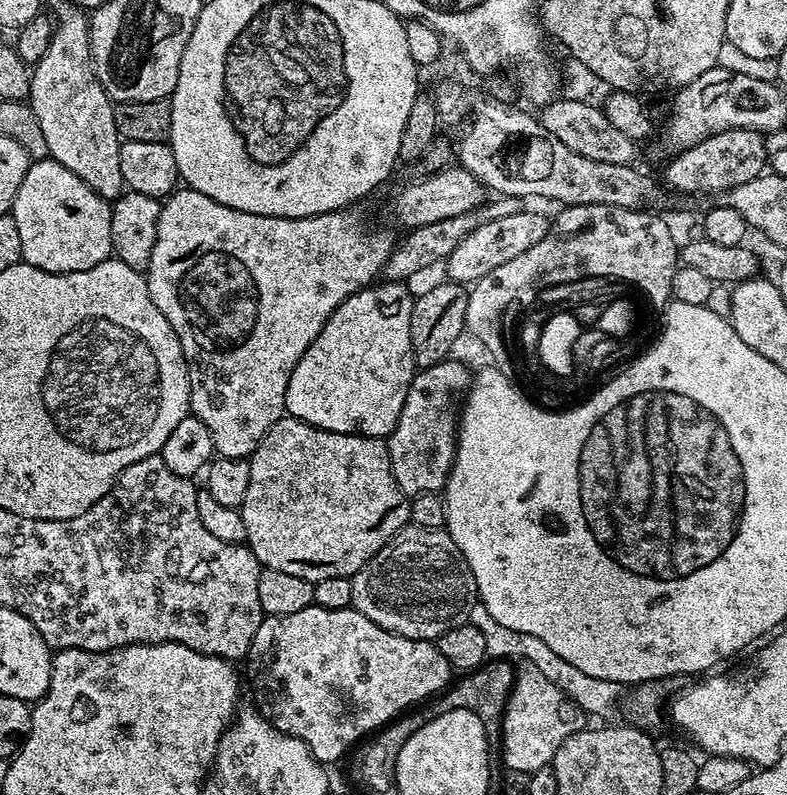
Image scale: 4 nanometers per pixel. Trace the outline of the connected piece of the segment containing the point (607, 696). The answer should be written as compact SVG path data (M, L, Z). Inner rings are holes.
M476 603L472 608L470 622L482 630L482 638L486 638L486 650L489 657L503 658L509 662L519 662L525 660L542 670L562 694L566 694L582 711L589 717L604 716L620 700L621 685L610 682L606 678L594 678L591 674L585 674L583 670L578 670L578 666L566 662L566 658L561 658L542 642L542 638L534 638L534 634L522 634L518 630L510 630L510 626L502 626L502 622L494 622L494 617L490 615L490 610L482 603Z

